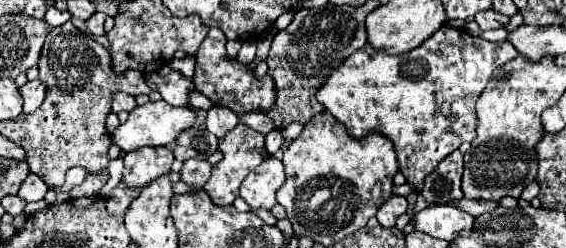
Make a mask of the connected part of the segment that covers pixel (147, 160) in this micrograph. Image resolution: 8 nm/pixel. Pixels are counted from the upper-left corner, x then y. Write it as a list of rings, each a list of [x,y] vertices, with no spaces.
[[[168,147],[162,149],[136,149],[124,157],[124,177],[122,181],[132,187],[144,187],[156,177],[164,175],[174,161]]]

